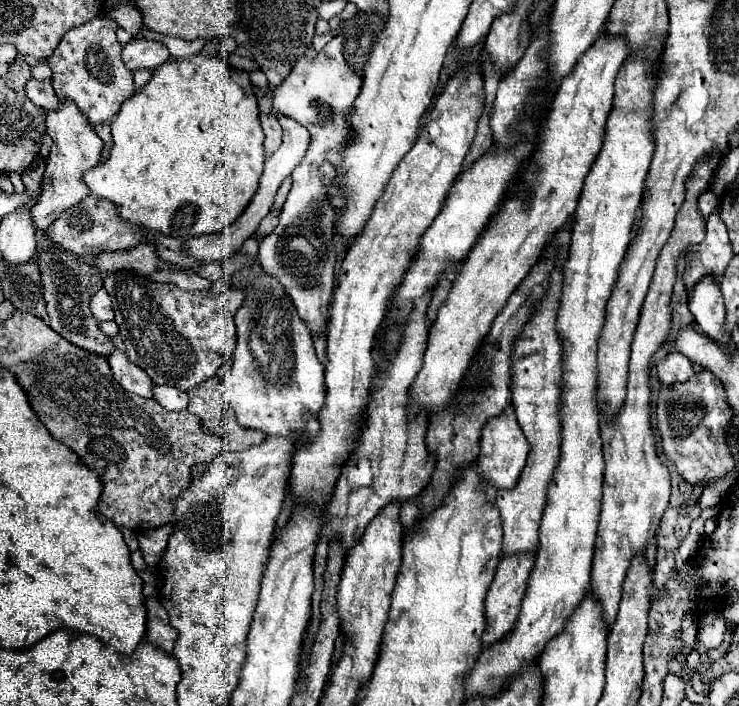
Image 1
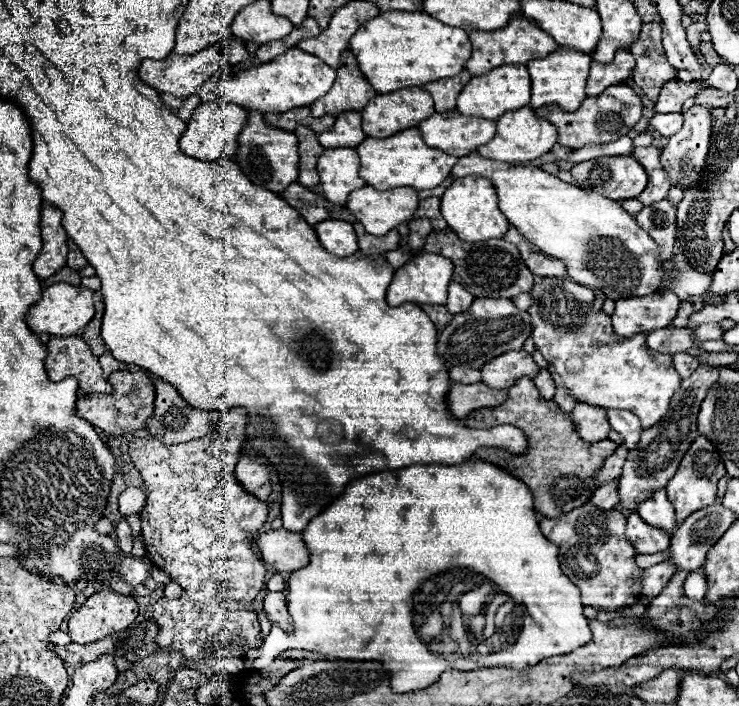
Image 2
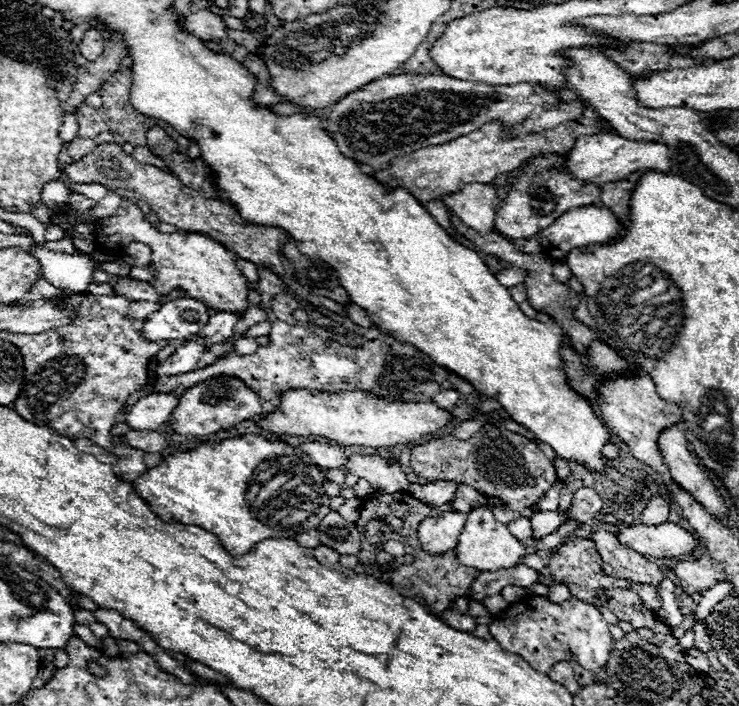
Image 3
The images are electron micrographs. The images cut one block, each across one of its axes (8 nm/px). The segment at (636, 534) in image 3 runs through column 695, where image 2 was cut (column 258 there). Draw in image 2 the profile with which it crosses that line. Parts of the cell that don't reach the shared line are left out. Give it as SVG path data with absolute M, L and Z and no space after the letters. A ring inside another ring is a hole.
M284 528L262 532L256 538L256 546L260 548L264 562L278 572L292 572L310 562L310 554L302 536Z

